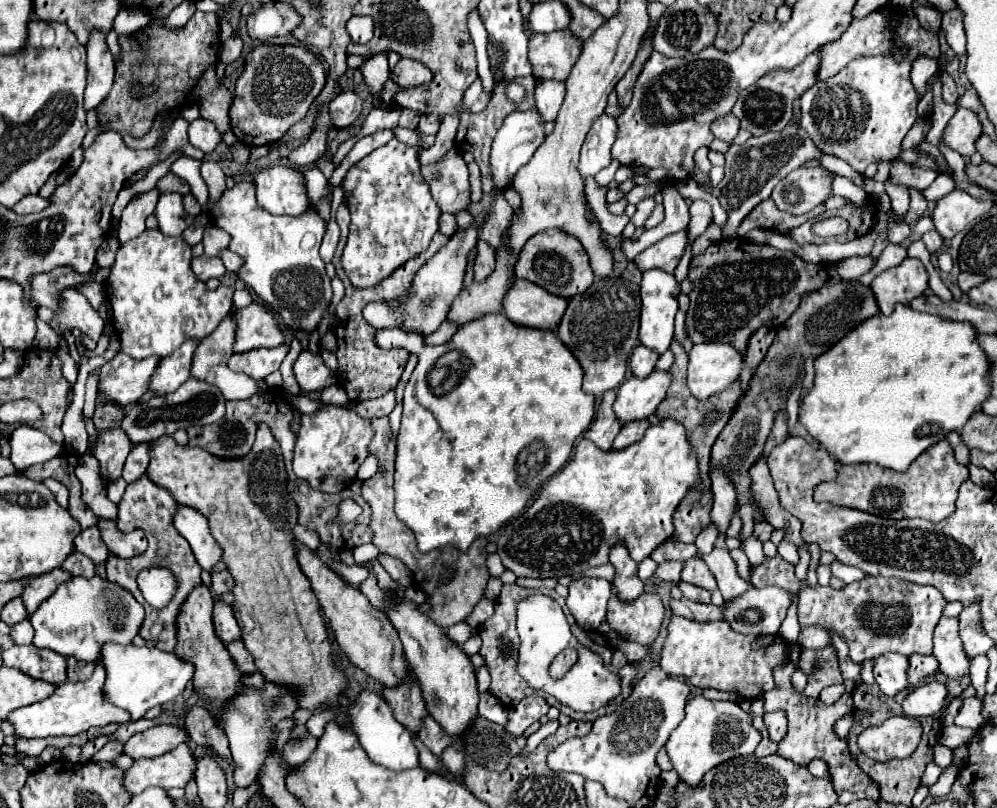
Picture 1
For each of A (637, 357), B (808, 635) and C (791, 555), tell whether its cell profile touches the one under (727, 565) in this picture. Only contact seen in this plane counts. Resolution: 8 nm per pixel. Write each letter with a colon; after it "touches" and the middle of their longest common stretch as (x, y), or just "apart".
A: apart
B: apart
C: apart

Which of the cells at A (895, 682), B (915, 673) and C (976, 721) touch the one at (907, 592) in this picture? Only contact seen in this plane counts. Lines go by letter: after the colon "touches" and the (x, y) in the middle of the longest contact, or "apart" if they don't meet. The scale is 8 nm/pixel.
A: touches (890, 651)
B: touches (919, 654)
C: apart

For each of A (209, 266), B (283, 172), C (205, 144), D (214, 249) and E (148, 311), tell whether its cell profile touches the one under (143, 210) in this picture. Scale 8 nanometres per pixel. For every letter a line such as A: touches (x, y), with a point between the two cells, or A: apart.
A: apart
B: apart
C: apart
D: apart
E: touches (132, 238)

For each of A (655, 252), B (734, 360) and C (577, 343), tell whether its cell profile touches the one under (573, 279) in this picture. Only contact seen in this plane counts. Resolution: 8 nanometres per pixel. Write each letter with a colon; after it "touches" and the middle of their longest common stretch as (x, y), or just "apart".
A: apart
B: apart
C: touches (584, 290)

